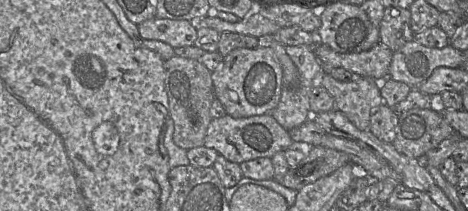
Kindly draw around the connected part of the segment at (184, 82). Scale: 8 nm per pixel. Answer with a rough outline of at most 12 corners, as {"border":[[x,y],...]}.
{"border":[[174,55],[163,62],[173,140],[204,146],[216,98],[211,71]]}

